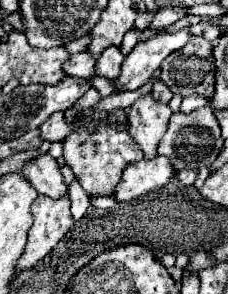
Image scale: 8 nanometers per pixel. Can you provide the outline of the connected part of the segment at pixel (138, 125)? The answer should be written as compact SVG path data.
M151 95L139 97L137 103L125 111L129 117L129 131L135 143L141 147L145 159L153 159L157 155L157 143L167 131L167 123L171 117L169 105L155 103Z

